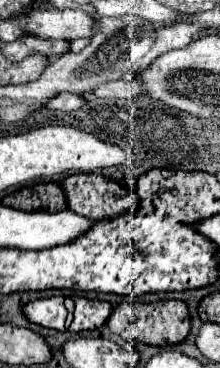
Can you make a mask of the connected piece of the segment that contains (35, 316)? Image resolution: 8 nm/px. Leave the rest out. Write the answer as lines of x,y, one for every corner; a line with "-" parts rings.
63,295
29,301
27,305
23,305
23,315
31,323
37,323
41,327
65,331
67,329
67,309
63,301
65,301

